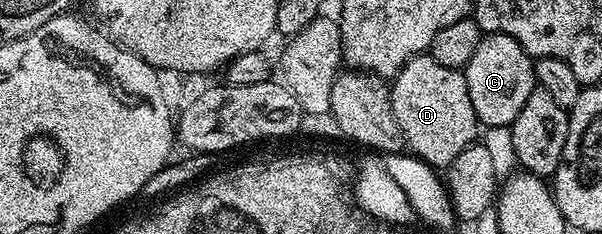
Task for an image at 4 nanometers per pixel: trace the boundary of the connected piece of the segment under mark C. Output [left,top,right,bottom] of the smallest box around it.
[462,33,538,126]

